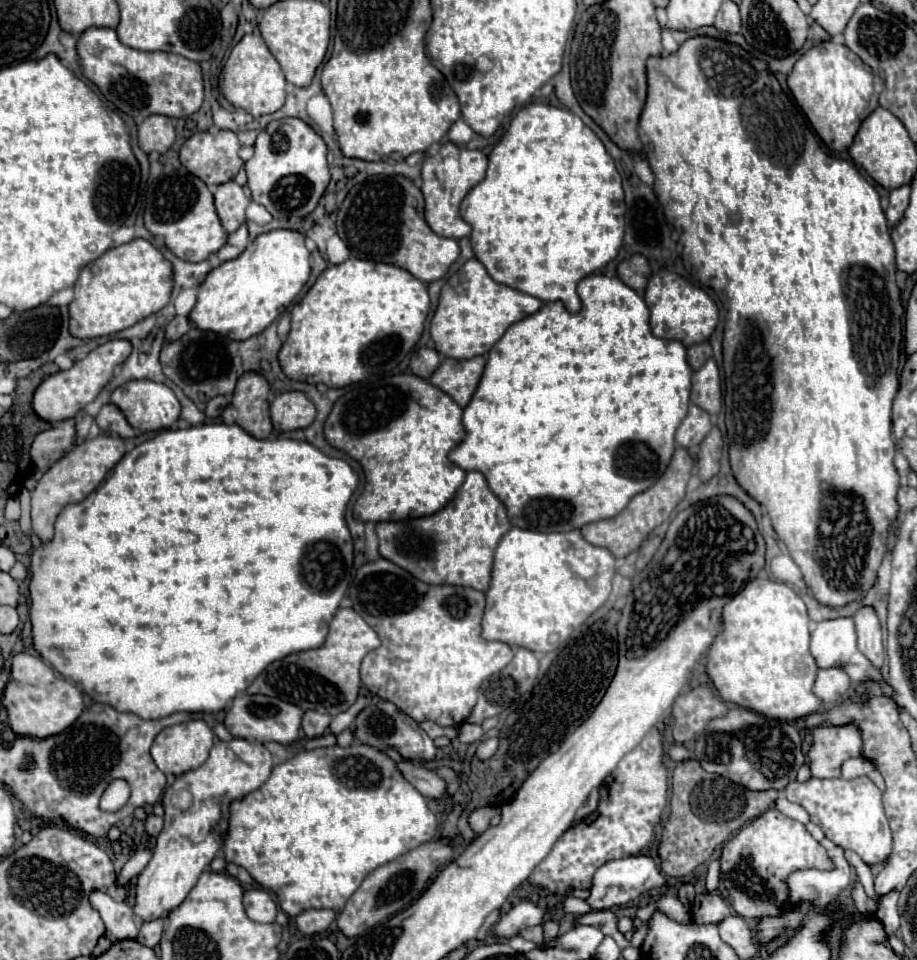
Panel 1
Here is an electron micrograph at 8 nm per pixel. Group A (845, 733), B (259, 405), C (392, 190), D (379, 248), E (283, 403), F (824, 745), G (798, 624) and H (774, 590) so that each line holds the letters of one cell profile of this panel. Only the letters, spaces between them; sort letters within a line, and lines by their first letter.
A F
B
C D
E
G H

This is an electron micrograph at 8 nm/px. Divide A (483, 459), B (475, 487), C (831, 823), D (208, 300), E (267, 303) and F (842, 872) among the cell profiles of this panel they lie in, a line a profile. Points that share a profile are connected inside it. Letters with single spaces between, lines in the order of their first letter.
A
B
C
D E
F

